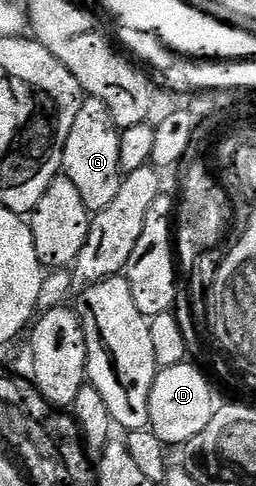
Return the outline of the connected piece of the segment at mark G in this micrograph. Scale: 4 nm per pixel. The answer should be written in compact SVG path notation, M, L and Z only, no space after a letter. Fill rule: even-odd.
M87 97L83 101L76 124L72 124L64 144L62 170L65 177L70 178L76 188L80 188L80 196L92 212L108 208L108 204L116 200L116 192L120 192L124 177L120 162L120 128L100 99Z

